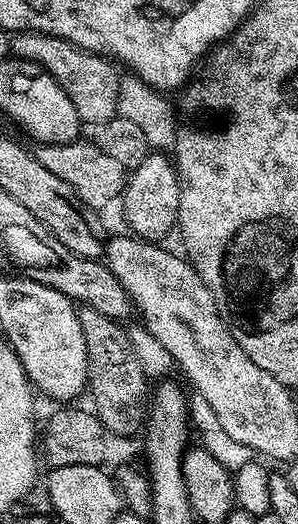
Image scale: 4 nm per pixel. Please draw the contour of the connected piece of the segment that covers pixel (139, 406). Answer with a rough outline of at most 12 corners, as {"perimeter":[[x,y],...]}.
{"perimeter":[[83,304],[92,411],[125,436],[150,393],[127,330]]}

